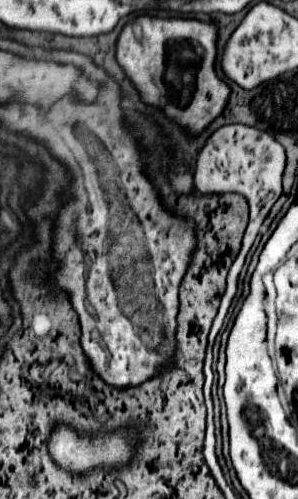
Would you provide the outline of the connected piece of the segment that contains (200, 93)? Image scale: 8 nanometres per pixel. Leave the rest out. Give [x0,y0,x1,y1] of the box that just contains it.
[117,17,229,133]

